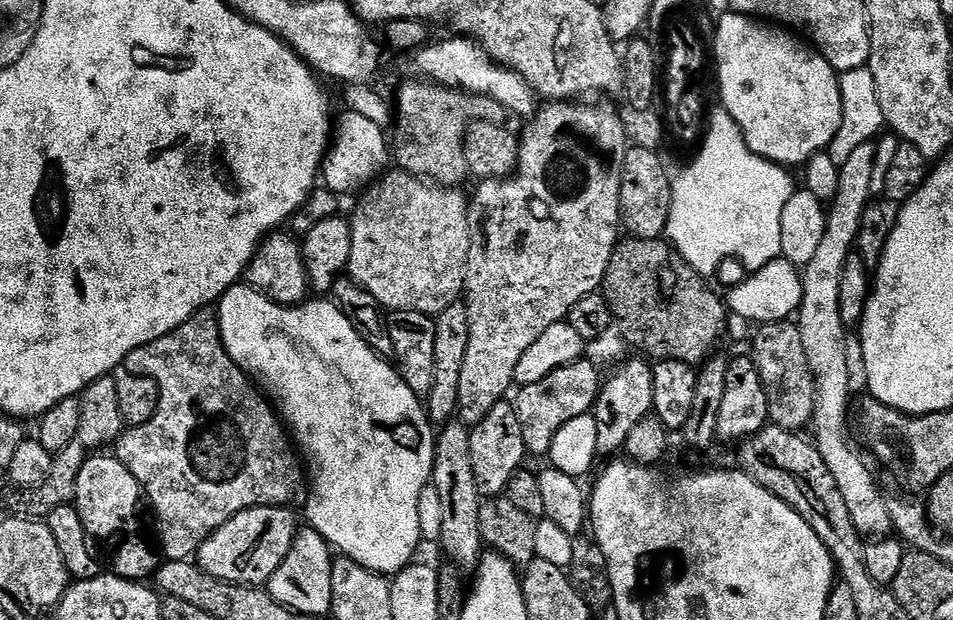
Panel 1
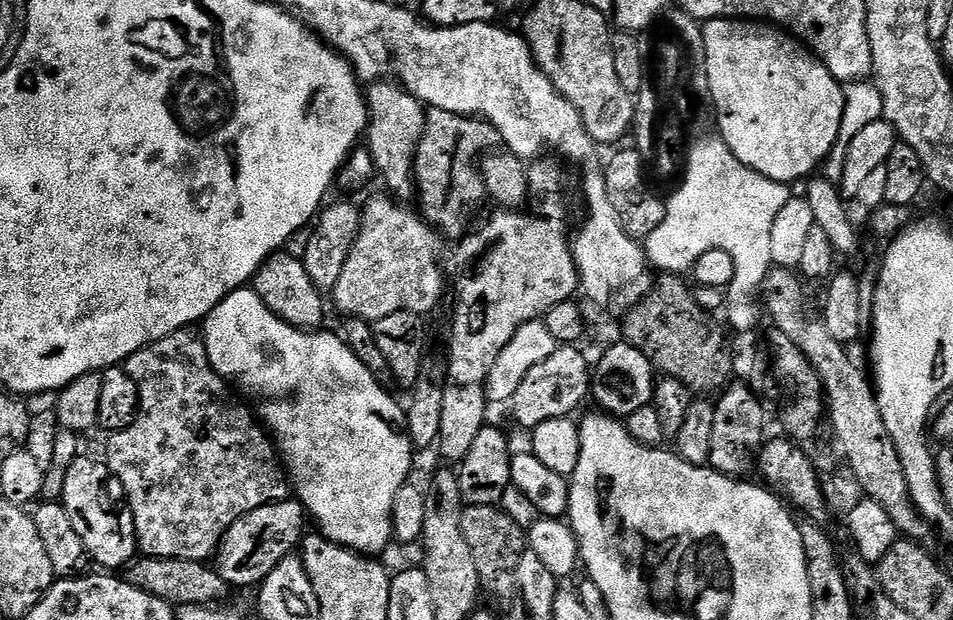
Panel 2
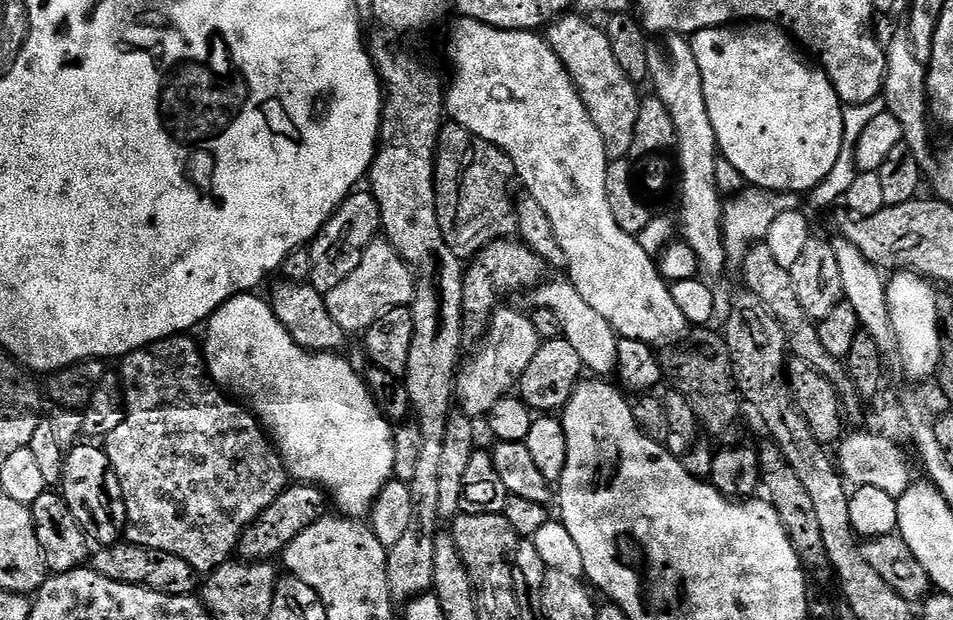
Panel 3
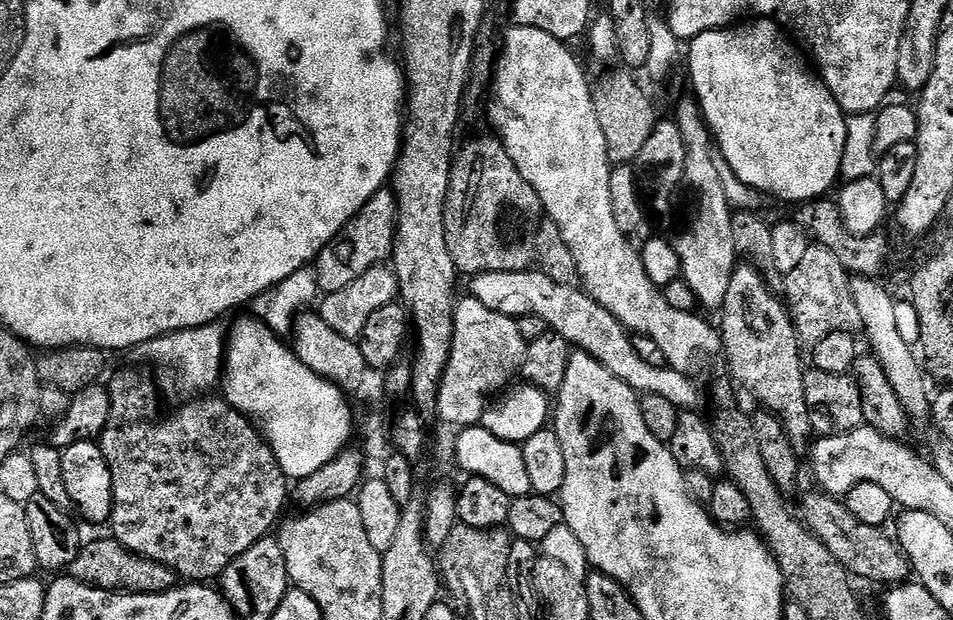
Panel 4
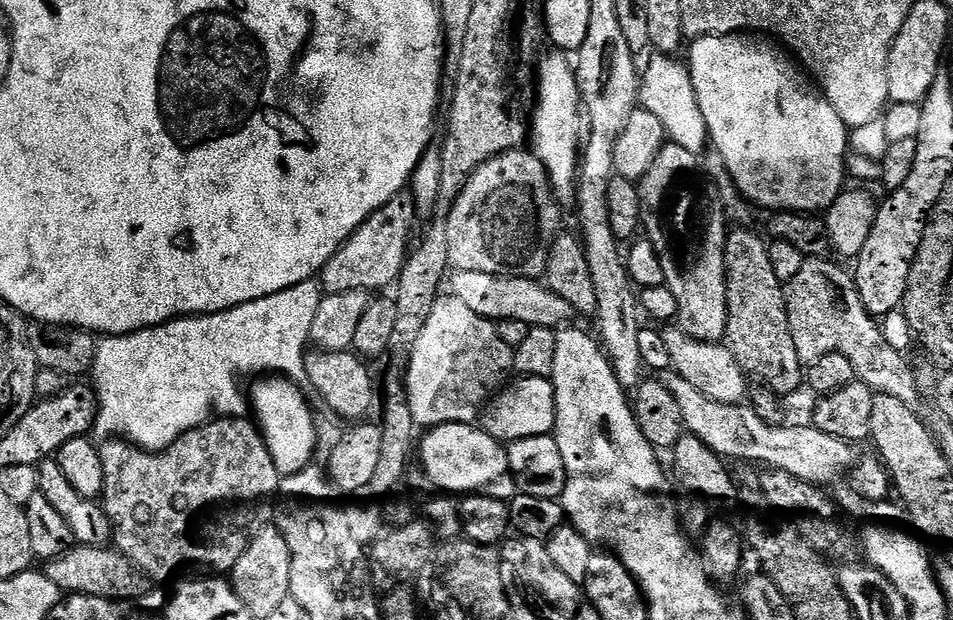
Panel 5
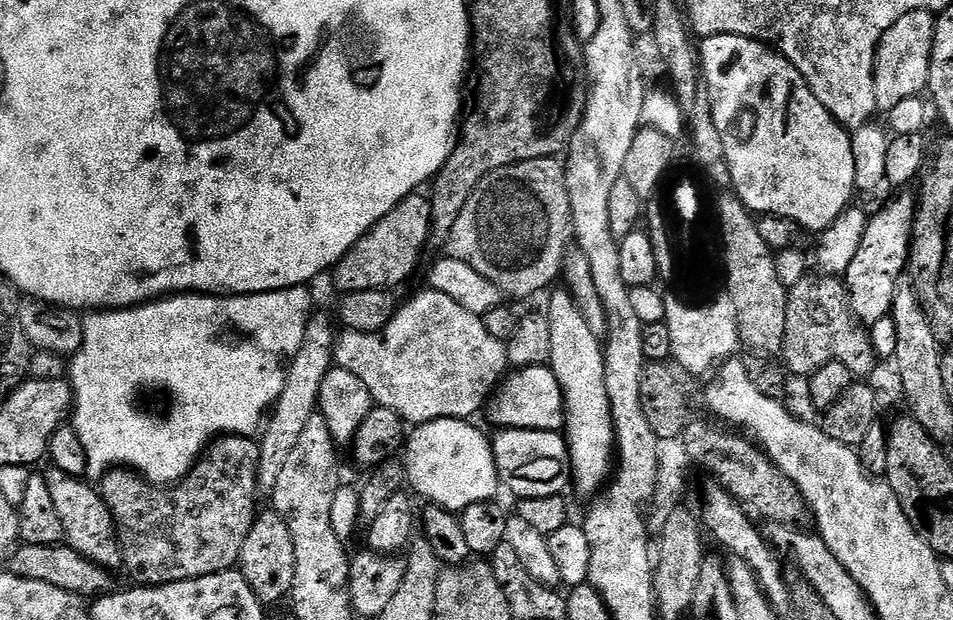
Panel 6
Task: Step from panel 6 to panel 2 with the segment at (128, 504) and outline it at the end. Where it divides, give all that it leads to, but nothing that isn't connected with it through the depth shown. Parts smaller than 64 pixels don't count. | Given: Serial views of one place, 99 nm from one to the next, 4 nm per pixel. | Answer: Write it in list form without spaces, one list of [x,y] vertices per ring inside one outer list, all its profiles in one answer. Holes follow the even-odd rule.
[[[185,330],[175,332],[153,344],[139,348],[126,362],[126,370],[130,378],[134,378],[140,386],[140,411],[136,421],[123,428],[120,432],[111,433],[112,441],[108,444],[106,463],[109,473],[120,479],[124,492],[128,495],[127,507],[130,515],[136,519],[136,543],[144,556],[157,556],[158,558],[182,558],[183,560],[211,561],[215,557],[226,530],[238,518],[250,514],[250,510],[258,510],[258,506],[274,504],[277,500],[286,500],[290,496],[290,477],[282,463],[282,457],[274,443],[273,437],[266,431],[265,425],[248,408],[228,408],[229,381],[212,368],[208,351],[204,345],[204,337],[199,331]]]

